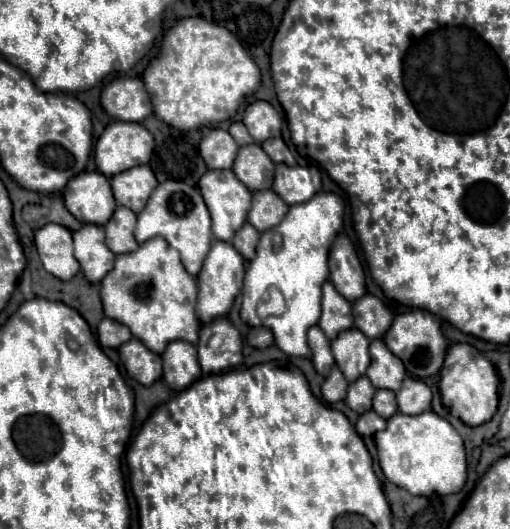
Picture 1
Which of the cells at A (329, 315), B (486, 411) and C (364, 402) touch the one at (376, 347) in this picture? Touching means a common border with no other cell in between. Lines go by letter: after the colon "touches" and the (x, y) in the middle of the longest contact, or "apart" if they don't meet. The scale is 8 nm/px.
A: apart
B: apart
C: touches (371, 382)

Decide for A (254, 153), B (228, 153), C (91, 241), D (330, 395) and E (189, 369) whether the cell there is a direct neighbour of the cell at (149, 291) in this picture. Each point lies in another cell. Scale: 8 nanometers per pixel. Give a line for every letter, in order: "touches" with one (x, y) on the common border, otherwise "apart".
A: apart
B: apart
C: touches (109, 272)
D: apart
E: touches (176, 340)

